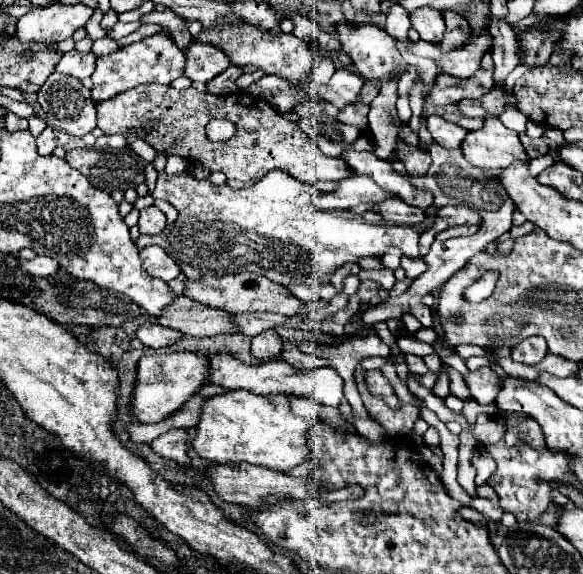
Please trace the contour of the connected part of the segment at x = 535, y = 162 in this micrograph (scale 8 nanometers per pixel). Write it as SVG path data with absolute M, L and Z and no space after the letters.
M549 154L539 156L539 158L533 158L533 160L529 162L529 172L537 178L537 176L539 176L539 172L541 172L541 170L545 170L547 166L551 166L553 162L555 162L555 158L553 158L553 156L549 156Z

